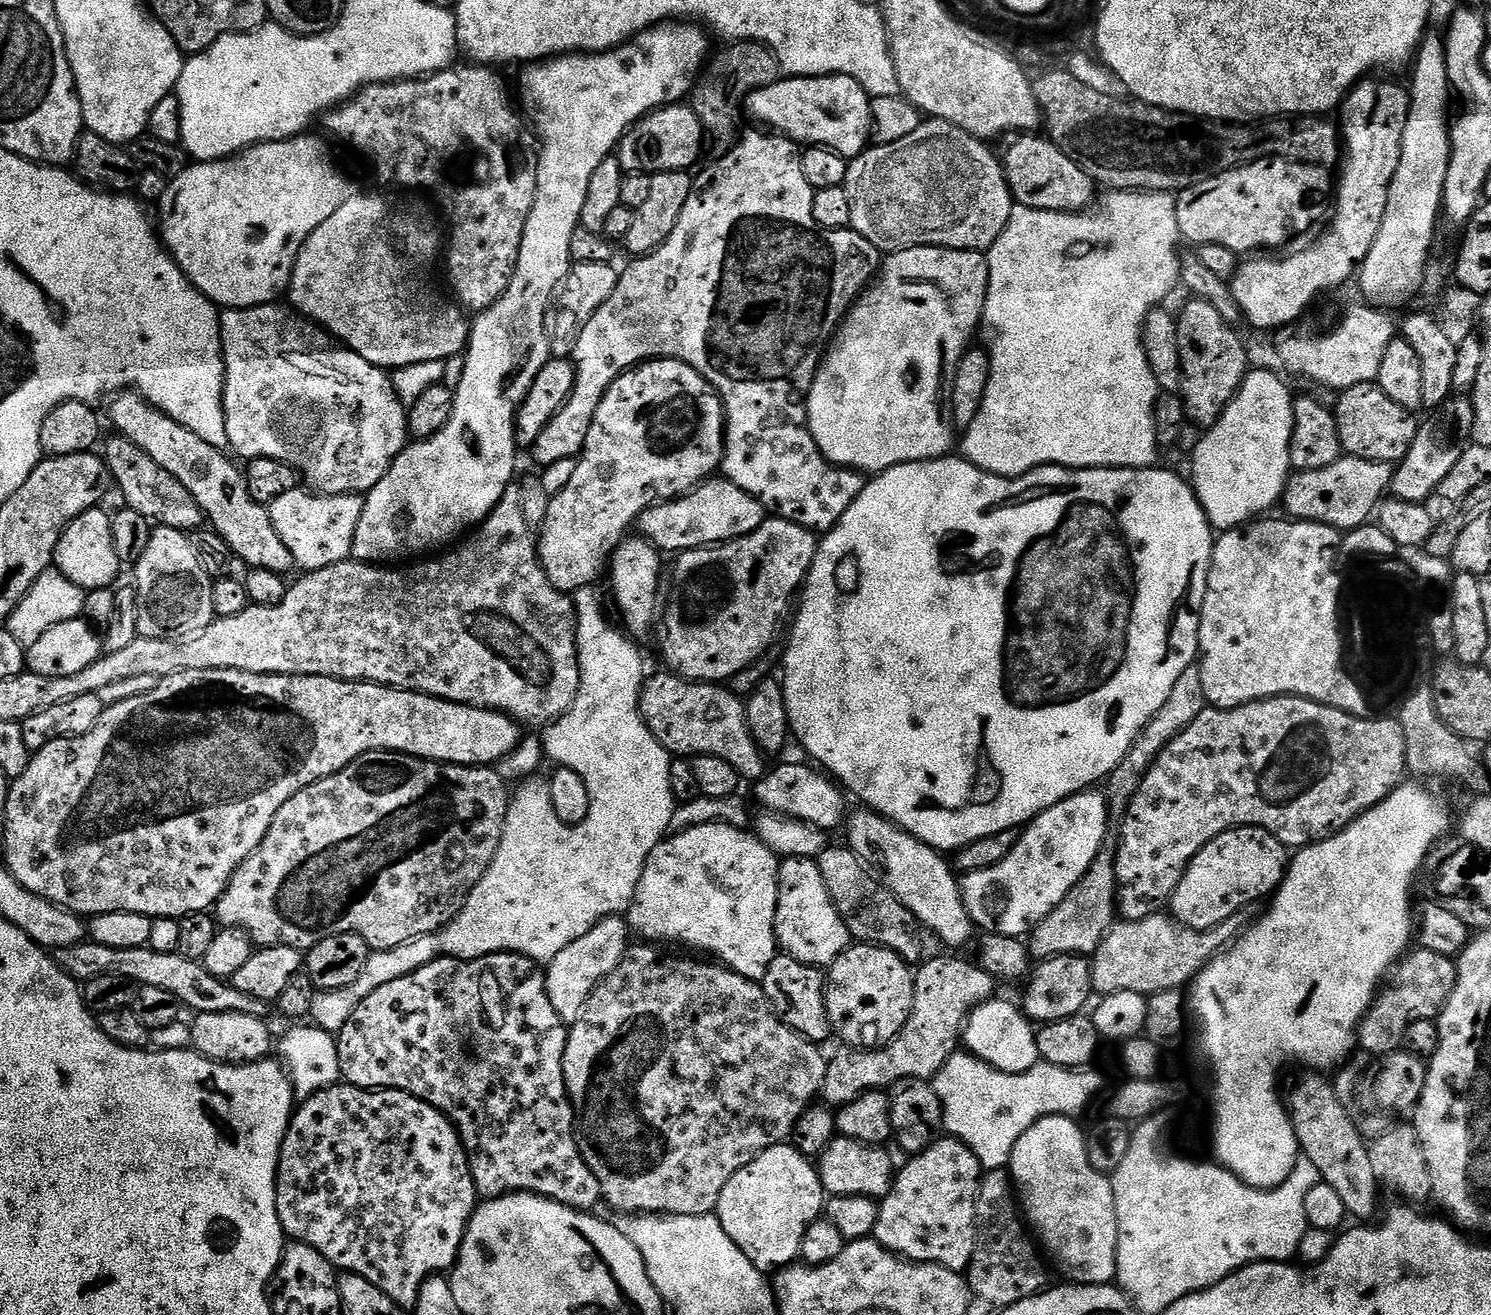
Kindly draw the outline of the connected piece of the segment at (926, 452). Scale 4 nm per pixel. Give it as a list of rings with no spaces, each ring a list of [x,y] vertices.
[[[911,248],[893,252],[883,261],[878,279],[857,299],[848,310],[836,335],[827,345],[824,359],[812,383],[808,395],[808,429],[824,457],[832,464],[850,468],[861,474],[879,474],[899,464],[909,464],[919,460],[938,460],[953,451],[952,443],[957,443],[958,432],[952,418],[952,391],[956,367],[973,343],[972,335],[977,335],[984,318],[984,303],[988,293],[988,262],[981,253],[959,252],[953,248]]]

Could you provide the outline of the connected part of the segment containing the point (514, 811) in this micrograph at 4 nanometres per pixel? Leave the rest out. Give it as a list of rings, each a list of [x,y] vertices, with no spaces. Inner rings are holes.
[[[595,587],[580,588],[574,594],[576,649],[580,659],[580,689],[570,706],[570,710],[566,710],[566,714],[562,714],[557,720],[553,720],[542,732],[545,757],[551,763],[553,760],[553,765],[572,768],[578,774],[582,774],[582,782],[586,782],[586,790],[590,790],[590,814],[586,814],[586,822],[573,825],[564,824],[562,818],[558,818],[558,814],[554,814],[554,802],[550,802],[550,794],[546,790],[520,792],[517,796],[515,793],[508,802],[506,822],[502,830],[502,838],[498,842],[498,854],[494,854],[494,862],[490,862],[490,870],[486,870],[482,882],[478,882],[478,886],[474,886],[474,890],[466,898],[466,902],[458,915],[445,928],[439,928],[430,934],[422,934],[410,942],[402,942],[402,946],[394,946],[390,950],[382,950],[381,952],[369,951],[366,966],[362,966],[362,974],[358,974],[358,978],[354,978],[354,982],[350,982],[350,986],[342,986],[338,990],[318,990],[314,994],[314,1002],[310,1002],[310,1010],[308,1011],[311,1023],[315,1027],[320,1028],[323,1032],[339,1034],[342,1026],[346,1026],[350,1014],[354,1014],[354,1010],[358,1010],[358,1006],[362,1002],[366,1002],[366,998],[370,998],[370,994],[374,994],[374,990],[378,990],[378,986],[386,986],[398,978],[406,978],[406,974],[414,974],[414,970],[422,970],[422,966],[440,960],[444,956],[450,956],[457,960],[477,960],[483,956],[493,956],[495,952],[516,952],[519,956],[529,956],[531,960],[536,961],[541,966],[547,965],[549,960],[553,960],[558,954],[562,954],[562,950],[566,950],[566,946],[570,946],[570,942],[578,942],[578,938],[582,938],[582,934],[590,934],[590,930],[594,930],[594,926],[598,926],[598,922],[602,922],[607,916],[619,916],[627,913],[628,909],[632,907],[632,899],[636,896],[644,864],[655,848],[666,839],[666,833],[669,831],[667,828],[672,824],[672,815],[675,814],[676,808],[678,809],[678,802],[674,798],[670,786],[670,766],[674,757],[672,753],[660,745],[658,738],[654,738],[654,734],[648,729],[648,723],[645,722],[644,716],[640,713],[640,690],[643,688],[646,679],[644,660],[640,657],[640,648],[632,641],[635,639],[627,631],[621,630],[619,632],[608,621],[608,616],[604,613],[604,604],[600,601],[600,596],[596,591]]]

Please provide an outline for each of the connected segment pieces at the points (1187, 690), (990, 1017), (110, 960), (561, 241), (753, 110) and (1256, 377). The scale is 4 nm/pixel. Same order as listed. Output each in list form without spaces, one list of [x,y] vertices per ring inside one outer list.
[[[1195,663],[1186,670],[1182,670],[1182,675],[1174,681],[1174,686],[1170,689],[1170,695],[1166,698],[1166,702],[1162,702],[1162,710],[1158,710],[1158,714],[1154,714],[1154,718],[1150,718],[1150,722],[1140,733],[1134,746],[1130,746],[1126,758],[1122,758],[1122,762],[1118,762],[1116,769],[1108,775],[1106,799],[1108,819],[1113,825],[1119,826],[1124,823],[1126,810],[1130,806],[1134,794],[1138,794],[1138,786],[1142,786],[1142,780],[1146,778],[1146,774],[1158,758],[1158,754],[1172,739],[1178,734],[1182,734],[1182,730],[1186,730],[1186,726],[1190,726],[1190,722],[1194,722],[1194,718],[1198,718],[1198,714],[1202,714],[1202,710],[1207,707],[1209,707],[1209,702],[1206,698],[1206,690],[1202,690],[1202,670],[1199,663]]]
[[[1000,999],[987,1000],[985,1004],[980,1004],[973,1010],[962,1029],[963,1047],[971,1055],[997,1068],[999,1072],[1028,1072],[1040,1060],[1036,1041],[1037,1029],[1033,1021],[1029,1020],[1017,1005],[1015,1008],[1014,1005]]]
[[[81,942],[74,946],[62,946],[55,949],[56,965],[77,982],[102,978],[103,976],[117,976],[126,978],[139,986],[158,986],[158,990],[166,990],[180,1000],[185,1009],[193,1008],[193,1013],[199,1014],[254,1014],[261,1018],[269,1014],[269,1005],[265,1001],[254,998],[250,994],[242,994],[228,980],[218,978],[206,970],[206,966],[198,960],[191,960],[180,955],[179,952],[158,954],[158,950],[149,948],[115,948],[102,946],[95,942]]]
[[[665,22],[656,24],[654,27],[645,30],[645,32],[640,32],[634,40],[628,41],[627,44],[621,44],[619,48],[613,48],[611,52],[554,56],[543,62],[533,63],[521,71],[525,71],[520,76],[520,96],[524,99],[522,108],[534,128],[534,123],[536,123],[537,129],[535,128],[535,131],[538,133],[538,140],[542,147],[538,152],[536,201],[530,210],[530,218],[526,222],[526,230],[522,236],[516,273],[512,275],[510,286],[504,291],[502,298],[498,298],[498,302],[494,302],[494,306],[490,306],[484,312],[479,313],[471,325],[466,351],[462,356],[464,373],[461,374],[460,381],[454,384],[456,397],[454,398],[454,410],[450,414],[450,422],[446,422],[446,426],[438,434],[431,436],[429,440],[418,440],[409,443],[404,452],[398,454],[398,458],[392,462],[386,478],[382,478],[382,482],[378,482],[378,486],[371,488],[363,497],[364,509],[362,510],[362,518],[358,518],[358,530],[354,530],[354,546],[352,547],[351,559],[363,560],[369,564],[380,566],[385,562],[395,561],[392,560],[395,556],[412,556],[415,552],[428,552],[431,548],[441,547],[440,549],[443,549],[445,546],[451,545],[457,538],[463,537],[469,530],[483,524],[487,516],[496,508],[496,504],[504,497],[509,484],[513,483],[515,476],[512,475],[516,472],[516,455],[518,455],[516,447],[516,412],[526,398],[534,378],[538,378],[542,366],[546,366],[546,362],[550,358],[550,312],[548,316],[548,307],[552,304],[552,295],[555,294],[556,288],[558,292],[572,270],[574,261],[570,254],[570,244],[577,228],[581,227],[580,215],[586,206],[586,190],[590,190],[590,178],[594,178],[594,170],[598,170],[598,166],[602,166],[604,159],[617,151],[620,141],[624,139],[624,133],[629,131],[633,124],[637,124],[649,112],[683,101],[691,93],[692,85],[696,83],[710,56],[708,39],[710,39],[709,33],[699,23]]]
[[[788,76],[751,92],[746,112],[760,123],[757,125],[767,126],[801,146],[835,148],[838,155],[850,162],[869,147],[873,135],[872,99],[849,76]]]
[[[1253,367],[1222,418],[1201,435],[1192,452],[1190,483],[1213,529],[1228,532],[1251,524],[1281,503],[1292,468],[1293,403],[1294,395],[1278,373]]]

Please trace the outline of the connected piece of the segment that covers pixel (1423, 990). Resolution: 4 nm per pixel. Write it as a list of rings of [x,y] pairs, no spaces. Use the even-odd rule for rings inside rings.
[[[1422,947],[1409,951],[1393,967],[1376,997],[1376,1003],[1370,1006],[1368,1015],[1360,1024],[1359,1047],[1371,1052],[1376,1058],[1401,1051],[1406,1026],[1410,1026],[1410,1022],[1436,1020],[1446,1006],[1455,985],[1456,960],[1453,957],[1434,954]]]

